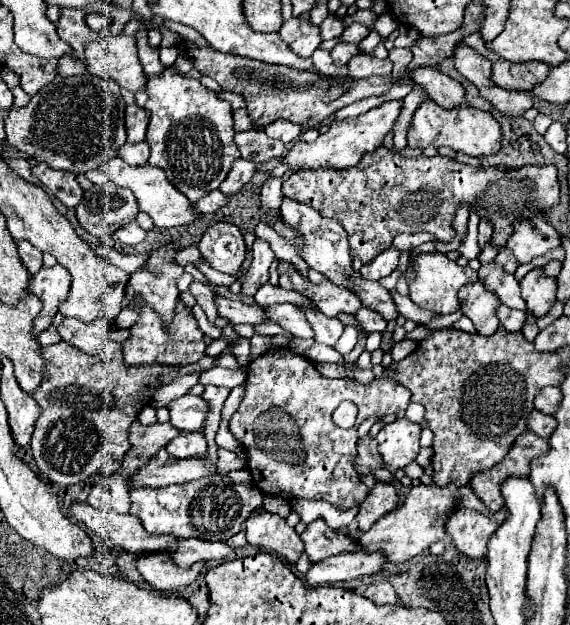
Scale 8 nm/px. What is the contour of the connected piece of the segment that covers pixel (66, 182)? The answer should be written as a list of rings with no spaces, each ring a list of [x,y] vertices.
[[[36,163],[32,167],[32,175],[40,181],[40,185],[44,189],[48,189],[48,193],[52,193],[64,207],[76,207],[80,203],[82,197],[82,187],[76,181],[74,173],[68,171],[56,171],[56,169],[48,169],[48,165],[44,163]]]

